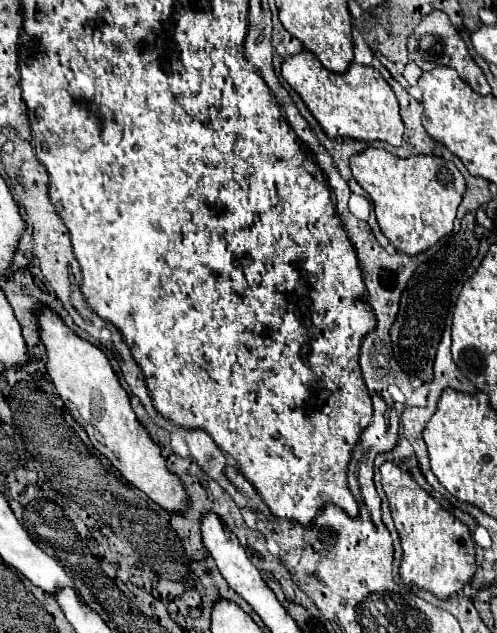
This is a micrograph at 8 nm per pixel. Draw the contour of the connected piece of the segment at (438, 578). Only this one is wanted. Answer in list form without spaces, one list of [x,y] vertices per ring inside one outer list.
[[[389,461],[383,463],[379,471],[403,545],[403,561],[399,569],[401,583],[411,589],[431,591],[441,599],[459,593],[475,573],[475,541],[469,527],[451,511],[443,509],[425,489],[421,489],[409,471]]]

